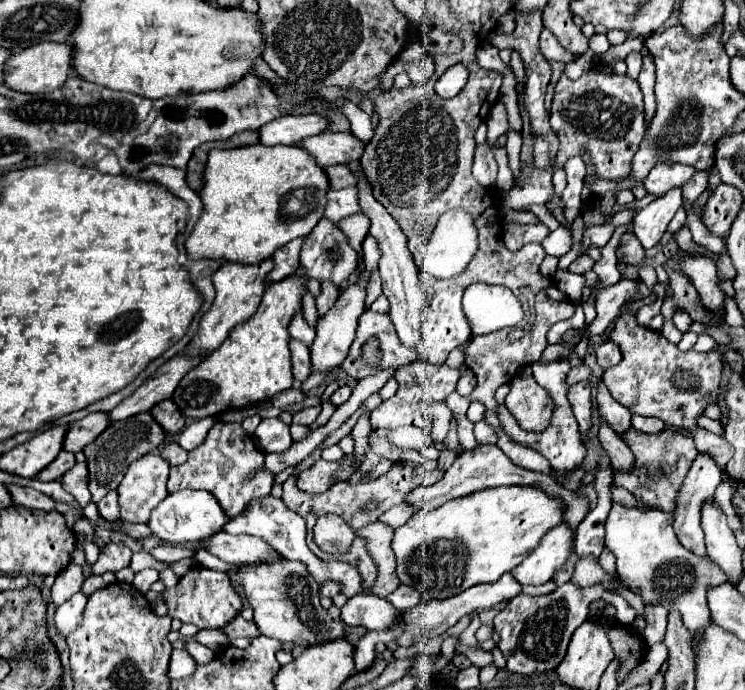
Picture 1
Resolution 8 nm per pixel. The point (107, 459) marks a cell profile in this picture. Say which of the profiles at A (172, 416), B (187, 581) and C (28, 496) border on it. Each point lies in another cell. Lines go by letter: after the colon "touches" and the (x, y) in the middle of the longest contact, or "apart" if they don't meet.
A: touches (157, 422)
B: apart
C: apart

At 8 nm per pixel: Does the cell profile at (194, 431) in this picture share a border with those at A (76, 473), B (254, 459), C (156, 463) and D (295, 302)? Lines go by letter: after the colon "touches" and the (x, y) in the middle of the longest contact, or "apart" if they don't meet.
A: apart
B: touches (203, 438)
C: apart
D: touches (204, 418)

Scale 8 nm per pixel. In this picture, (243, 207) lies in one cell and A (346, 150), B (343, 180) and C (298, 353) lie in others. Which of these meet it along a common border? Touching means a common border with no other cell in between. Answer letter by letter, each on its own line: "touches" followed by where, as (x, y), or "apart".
A: touches (310, 155)
B: touches (326, 178)
C: apart

